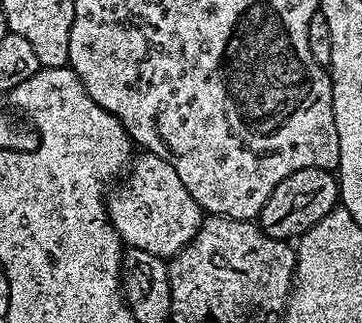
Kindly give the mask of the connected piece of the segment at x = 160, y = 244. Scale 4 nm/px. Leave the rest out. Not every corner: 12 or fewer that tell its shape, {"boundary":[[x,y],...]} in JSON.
{"boundary":[[132,159],[105,200],[127,248],[176,256],[205,213],[177,170]]}

